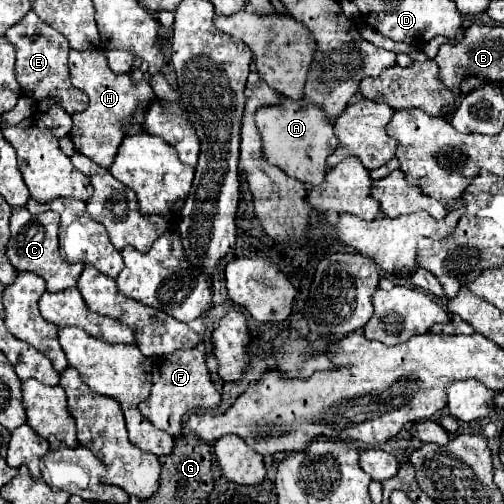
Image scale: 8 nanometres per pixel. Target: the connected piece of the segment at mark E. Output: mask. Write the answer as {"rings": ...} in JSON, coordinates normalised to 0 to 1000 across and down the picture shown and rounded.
{"rings":[[[58,22],[10,69],[34,97],[30,145],[34,145],[34,161],[42,165],[46,181],[54,181],[65,196],[89,196],[89,192],[113,196],[137,228],[157,224],[173,212],[173,200],[177,200],[173,188],[149,177],[137,157],[137,129],[133,129],[133,109],[141,101],[137,81],[109,54],[81,46],[77,30],[69,22]]]}

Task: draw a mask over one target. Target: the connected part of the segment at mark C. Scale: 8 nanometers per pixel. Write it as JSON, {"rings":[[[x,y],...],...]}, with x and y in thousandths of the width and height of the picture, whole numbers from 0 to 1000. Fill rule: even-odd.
{"rings":[[[26,411],[22,419],[22,474],[14,486],[14,510],[34,538],[77,542],[93,562],[93,577],[125,577],[149,569],[165,538],[165,522],[133,522],[117,506],[113,458],[117,458],[117,423],[109,419],[89,419],[77,427],[58,423],[50,411]]]}

